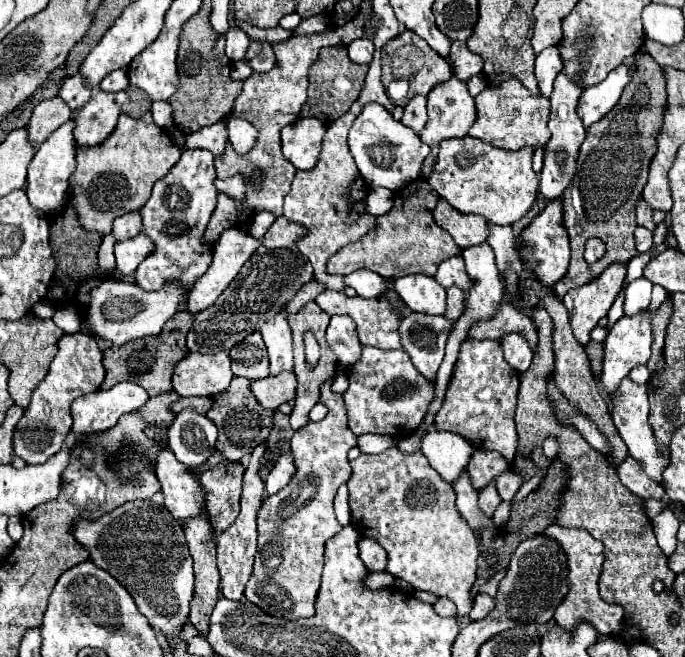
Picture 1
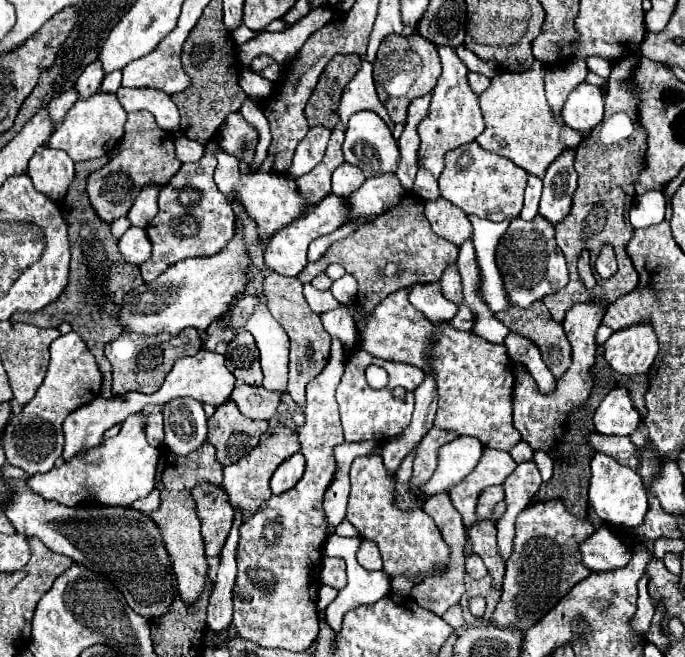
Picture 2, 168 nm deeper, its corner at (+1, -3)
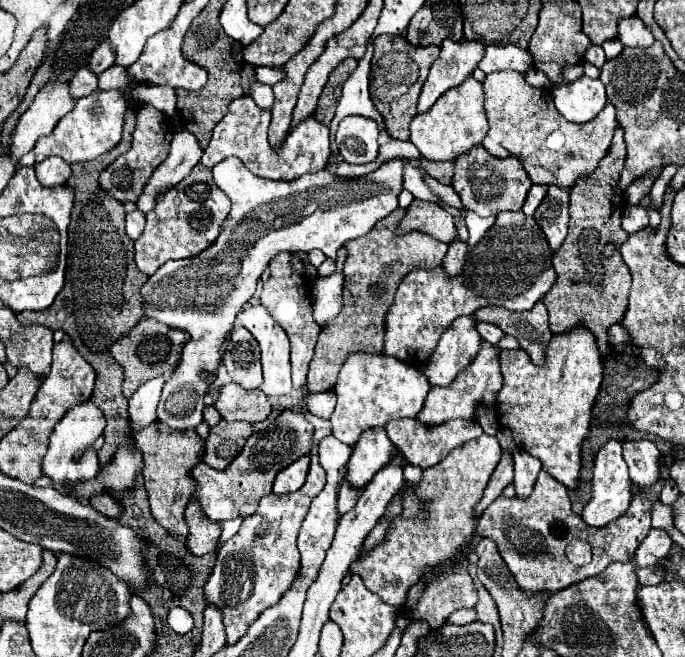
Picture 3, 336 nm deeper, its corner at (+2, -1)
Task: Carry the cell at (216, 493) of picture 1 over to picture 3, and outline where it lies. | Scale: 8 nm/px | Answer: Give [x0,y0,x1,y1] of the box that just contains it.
[186,500,222,556]

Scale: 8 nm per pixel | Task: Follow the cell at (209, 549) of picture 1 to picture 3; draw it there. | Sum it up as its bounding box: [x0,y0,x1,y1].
[134,422,204,540]

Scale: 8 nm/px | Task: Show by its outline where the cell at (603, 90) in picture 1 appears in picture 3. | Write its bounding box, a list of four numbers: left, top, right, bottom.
[552,76,606,124]

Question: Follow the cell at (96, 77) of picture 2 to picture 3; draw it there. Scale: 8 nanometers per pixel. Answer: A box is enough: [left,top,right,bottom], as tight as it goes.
[88,42,114,74]

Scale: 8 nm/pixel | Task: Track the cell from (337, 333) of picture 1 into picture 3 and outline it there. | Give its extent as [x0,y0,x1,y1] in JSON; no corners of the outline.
[312,272,342,326]

